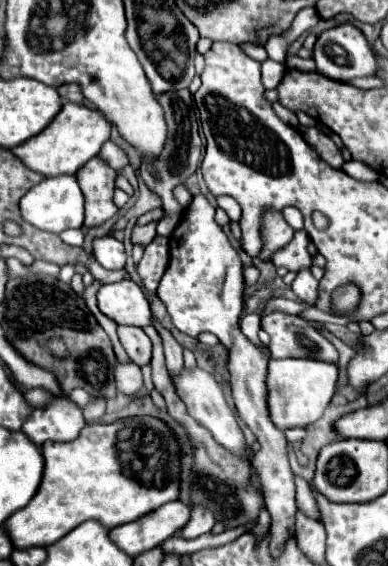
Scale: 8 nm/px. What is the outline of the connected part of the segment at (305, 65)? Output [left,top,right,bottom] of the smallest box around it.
[287,56,315,72]

